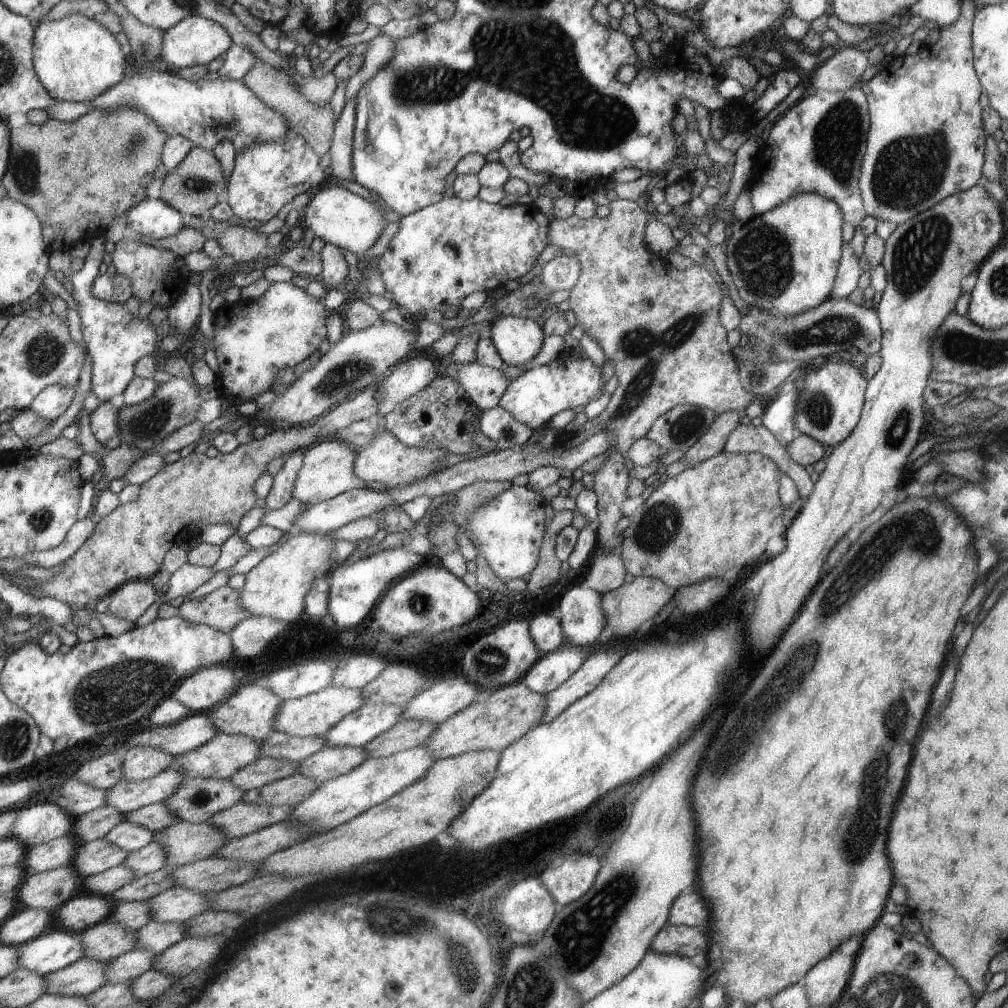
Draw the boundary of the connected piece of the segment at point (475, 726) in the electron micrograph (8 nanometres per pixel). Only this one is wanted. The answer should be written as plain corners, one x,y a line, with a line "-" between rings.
521,680
489,692
482,700
459,710
438,725
421,744
435,759
445,759
472,751
502,751
527,731
540,724
547,705
547,696
532,691

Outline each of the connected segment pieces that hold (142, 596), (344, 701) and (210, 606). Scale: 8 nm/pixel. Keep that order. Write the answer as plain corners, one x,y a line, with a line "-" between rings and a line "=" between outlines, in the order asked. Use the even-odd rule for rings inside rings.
150,580
130,581
107,596
105,615
135,623
157,600
157,590
=
327,686
308,696
282,702
279,713
273,718
273,730
293,737
324,737
336,723
364,704
363,695
358,689
=
229,585
215,589
202,598
185,598
185,601
177,603
179,616
183,619
225,633
229,633
239,622
252,617
251,612
243,607
241,589

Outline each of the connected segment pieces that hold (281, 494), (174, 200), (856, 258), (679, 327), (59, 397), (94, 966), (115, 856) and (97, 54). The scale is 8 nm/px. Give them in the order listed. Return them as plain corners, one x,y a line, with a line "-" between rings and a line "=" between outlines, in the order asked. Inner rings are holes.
302,453
292,454
285,460
281,470
273,476
272,490
264,500
266,508
275,511
285,507
292,500
293,489
302,468
=
194,147
182,160
179,167
164,178
160,198
185,215
200,217
204,210
210,210
226,194
230,180
224,177
222,168
214,153
204,147
=
848,241
843,246
843,260
840,261
835,288
830,300
848,297
855,288
858,288
858,278
863,272
860,267
860,256
852,248
851,241
=
618,199
616,201
611,201
608,207
611,210
610,215
603,219
594,216
591,219
580,220
580,218
576,218
575,214
572,215
572,218
568,217
568,220
553,219
551,221
552,244
556,244
556,246
570,246
570,248
574,248
574,251
576,251
576,256
581,262
581,275
578,282
573,286
572,293
567,300
570,304
570,309
572,309
577,316
578,324
582,324
584,327
584,334
589,334
592,339
598,339
604,349
605,358
612,360
612,364
615,368
614,375
618,377
619,386
614,393
611,394
611,401
604,411
593,420
588,420
581,425
571,422
563,428
547,428
547,432
537,445
553,449
569,449
582,444
586,439
589,439
590,436
605,431
607,435
610,436
612,450
616,450
625,455
627,450
630,449
636,441
640,441
647,436
651,430
651,426
655,424
659,416
667,413
673,406
686,403
706,407
707,409
713,410
718,415
720,413
726,413
727,411
744,412
750,404
764,406
766,404
766,398
755,395
753,392
748,392
741,383
739,377
739,364
737,360
734,360
734,356
732,356
732,352
730,352
730,344
728,344
728,340
726,340
726,328
722,326
722,322
720,322
720,318
718,318
718,316
720,316
722,290
720,290
718,282
714,282
711,271
702,266
698,266
698,264
694,264
683,271
679,271
670,265
666,257
662,256
662,258
658,258
656,253
652,254
652,252
648,252
648,250
646,250
646,222
650,219
646,218
646,212
640,208
640,202
=
51,384
35,398
35,402
29,406
29,409
40,414
48,420
55,422
72,402
76,394
76,386
61,384
=
82,956
78,961
63,969
43,976
43,992
57,997
87,997
107,982
105,968
108,963
101,963
=
104,839
81,842
70,864
80,877
95,875
123,864
130,853
=
85,15
70,16
38,24
35,36
35,67
39,81
55,101
88,103
124,78
126,56
121,44
99,22

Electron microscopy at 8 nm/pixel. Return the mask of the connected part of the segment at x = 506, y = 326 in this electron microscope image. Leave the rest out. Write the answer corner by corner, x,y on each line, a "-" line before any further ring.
511,316
491,322
490,338
504,364
524,369
540,354
544,333
534,319

